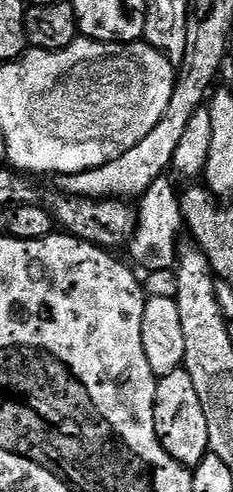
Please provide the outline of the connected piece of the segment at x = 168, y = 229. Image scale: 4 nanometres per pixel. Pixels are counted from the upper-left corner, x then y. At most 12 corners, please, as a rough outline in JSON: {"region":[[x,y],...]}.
{"region":[[168,177],[140,197],[134,262],[148,297],[177,294],[185,225]]}

